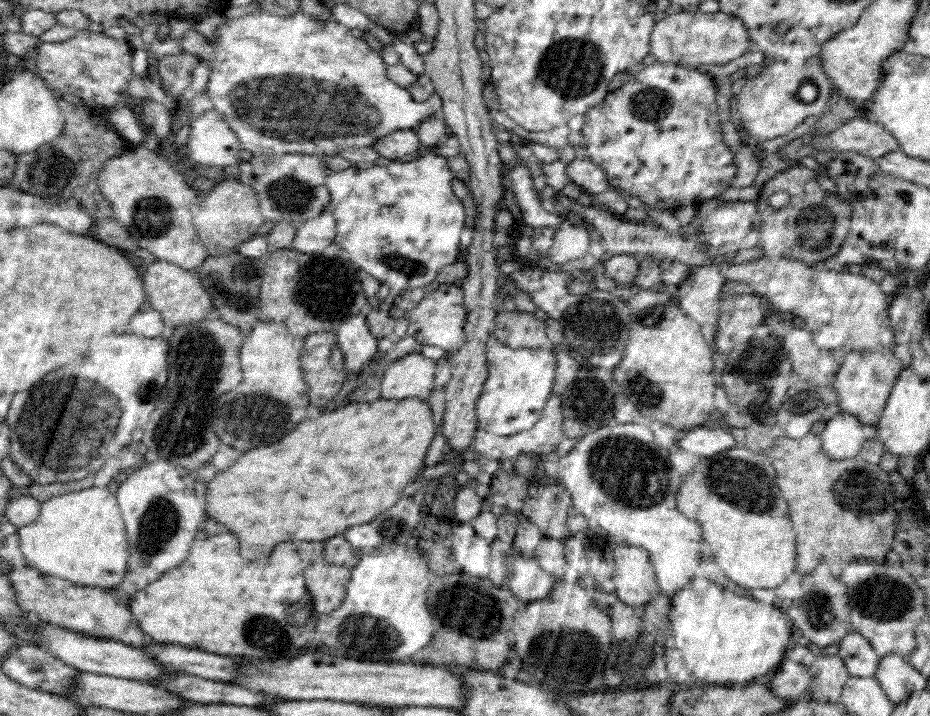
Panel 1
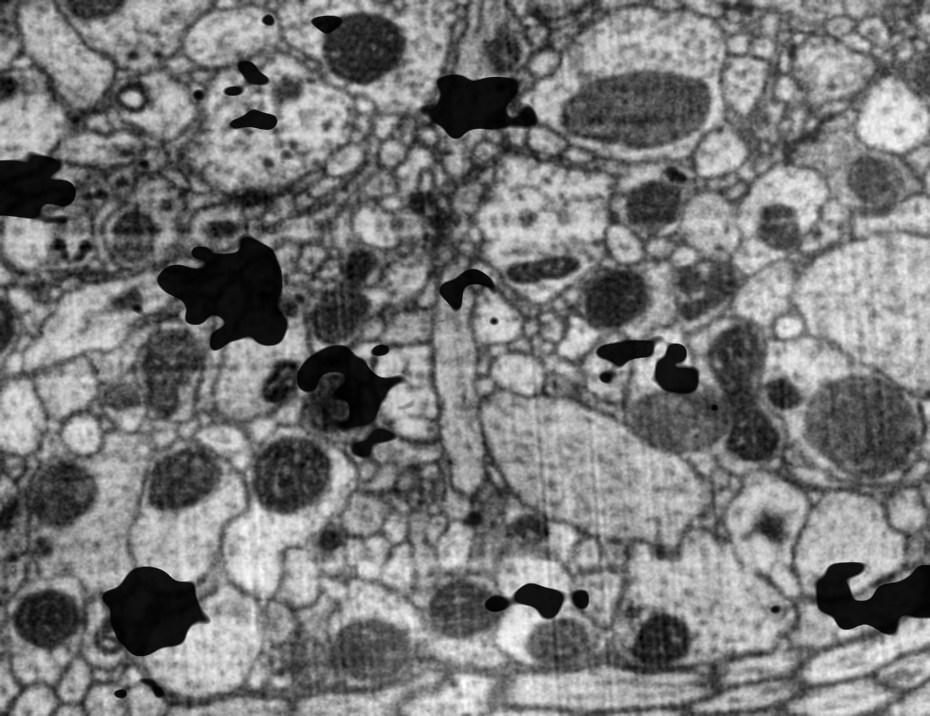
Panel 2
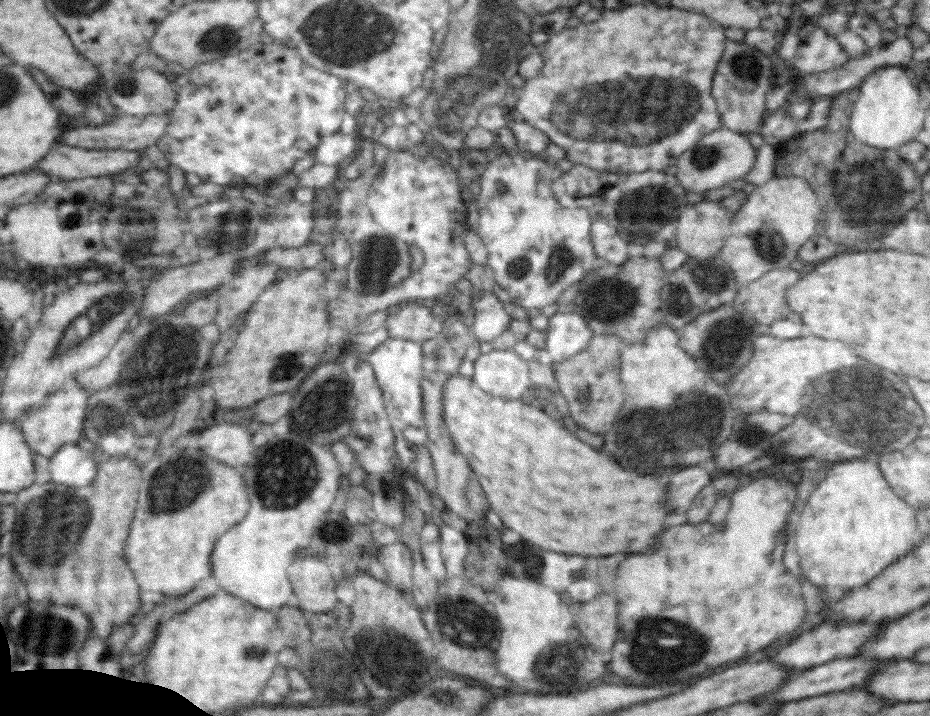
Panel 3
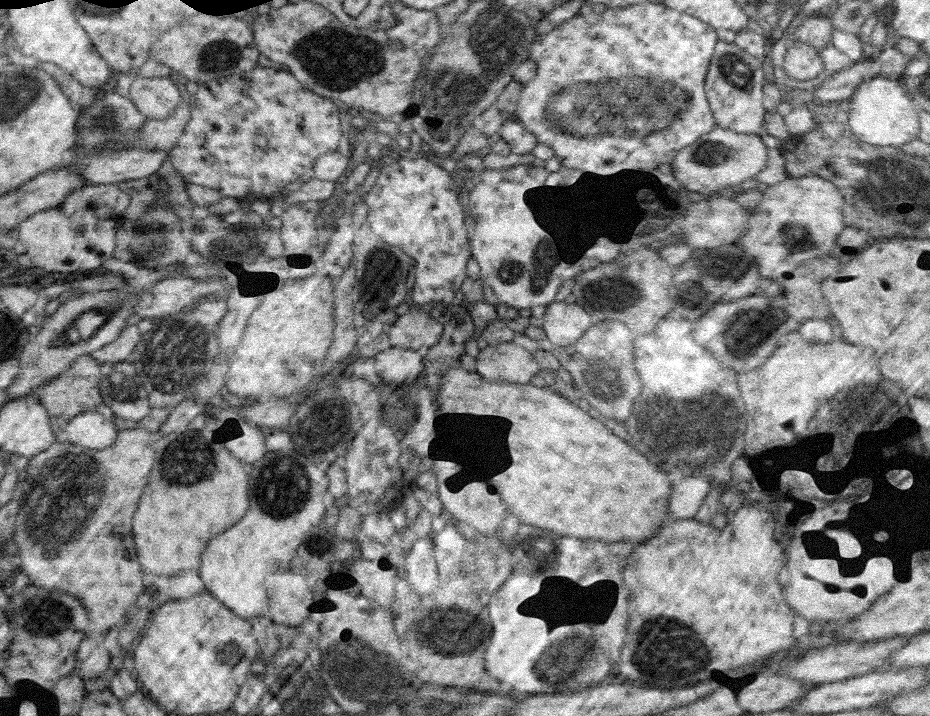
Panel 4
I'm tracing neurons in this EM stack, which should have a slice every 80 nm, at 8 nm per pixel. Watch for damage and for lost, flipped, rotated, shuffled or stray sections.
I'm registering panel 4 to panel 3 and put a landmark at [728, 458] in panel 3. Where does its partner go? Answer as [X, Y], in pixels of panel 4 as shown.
[735, 470]

